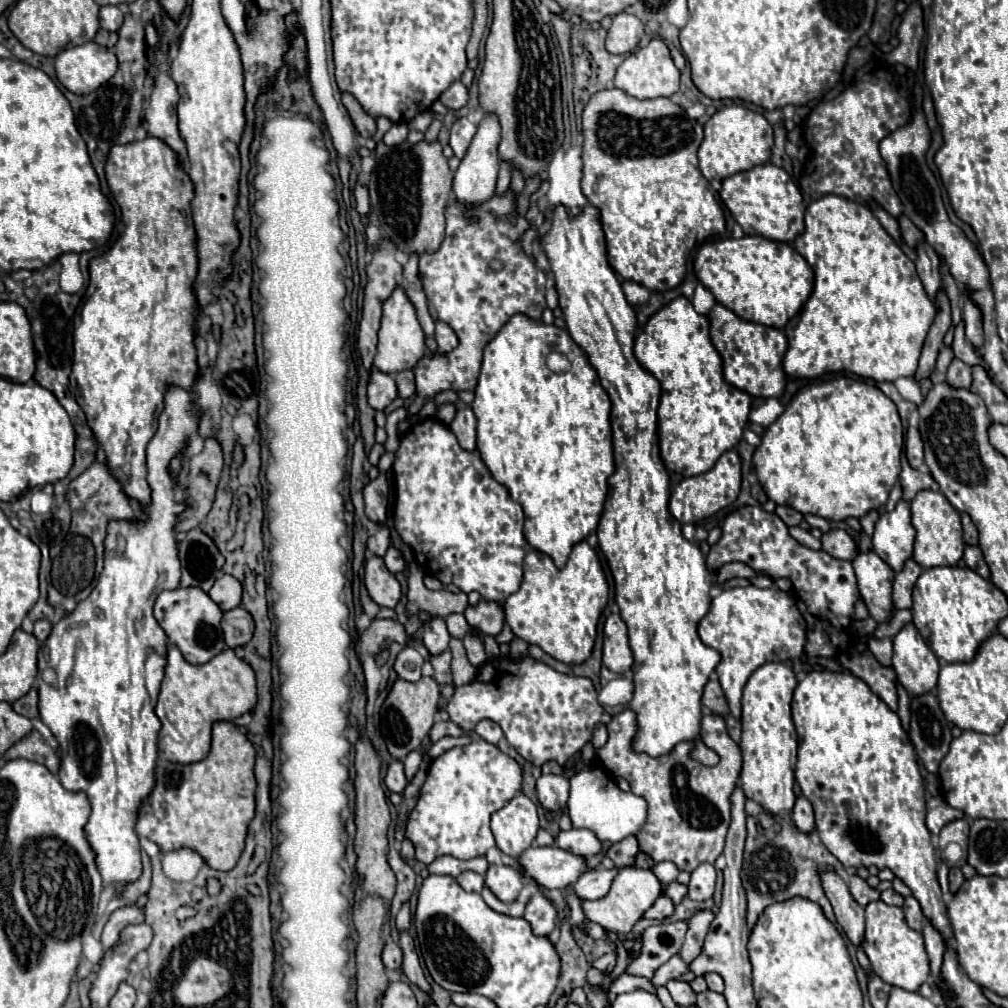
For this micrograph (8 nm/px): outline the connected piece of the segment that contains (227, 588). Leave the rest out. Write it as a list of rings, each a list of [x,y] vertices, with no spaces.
[[[223,574],[209,590],[209,596],[219,604],[221,610],[231,610],[241,604],[241,592],[241,582],[231,574]]]

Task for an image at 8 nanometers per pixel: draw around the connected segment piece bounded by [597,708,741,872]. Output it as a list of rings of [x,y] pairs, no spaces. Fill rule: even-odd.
[[[625,708],[607,724],[609,740],[597,750],[597,756],[615,778],[625,778],[635,796],[647,800],[647,820],[641,832],[637,832],[639,850],[647,852],[655,862],[671,860],[679,870],[693,872],[699,864],[713,864],[723,852],[727,826],[731,820],[729,796],[739,780],[741,772],[741,750],[729,738],[725,720],[721,716],[703,716],[701,740],[705,746],[715,750],[721,758],[717,766],[703,766],[691,758],[695,742],[679,742],[665,756],[645,756],[633,752],[633,736],[637,734],[637,714]],[[635,788],[635,790],[633,790]]]

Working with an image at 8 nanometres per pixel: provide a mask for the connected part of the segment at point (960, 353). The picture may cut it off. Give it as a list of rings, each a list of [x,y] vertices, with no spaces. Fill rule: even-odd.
[[[963,322],[955,328],[953,352],[955,352],[955,356],[957,356],[959,360],[963,360],[963,362],[969,364],[969,366],[973,366],[973,364],[981,364],[981,366],[985,366],[985,362],[975,354],[973,346],[967,342],[967,338],[965,338],[965,334],[963,334]]]

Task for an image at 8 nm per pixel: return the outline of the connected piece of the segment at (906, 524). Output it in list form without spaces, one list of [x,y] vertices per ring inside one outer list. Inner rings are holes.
[[[901,500],[893,512],[881,512],[873,534],[873,552],[881,556],[895,572],[901,572],[905,560],[913,556],[915,528],[911,526],[909,504]]]

